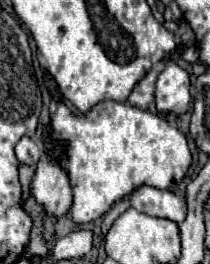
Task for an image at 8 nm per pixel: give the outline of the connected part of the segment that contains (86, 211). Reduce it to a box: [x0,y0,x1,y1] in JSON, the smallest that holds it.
[49,100,191,224]

